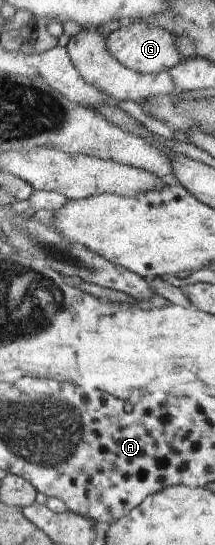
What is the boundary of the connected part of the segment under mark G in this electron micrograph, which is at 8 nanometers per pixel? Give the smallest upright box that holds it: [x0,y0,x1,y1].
[108,21,180,74]

